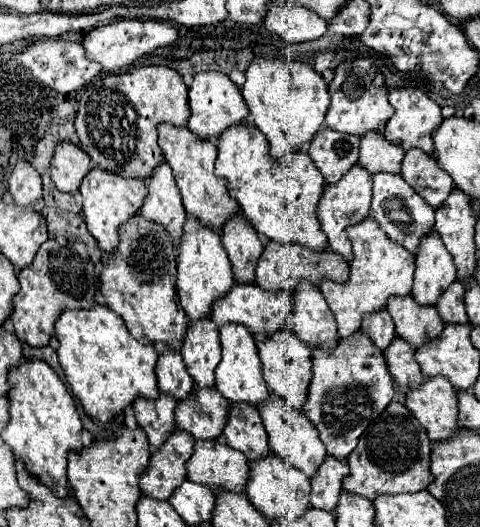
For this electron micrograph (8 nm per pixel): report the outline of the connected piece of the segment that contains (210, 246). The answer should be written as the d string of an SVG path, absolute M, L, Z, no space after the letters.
M186 215L186 223L184 223L184 231L182 231L180 241L182 243L178 245L178 281L176 281L176 289L178 289L180 305L186 309L188 319L194 321L198 317L208 317L212 301L216 297L224 295L232 287L232 283L234 283L232 263L226 255L226 249L222 245L222 237L218 235L218 231L208 229L206 225L202 225L192 215Z

